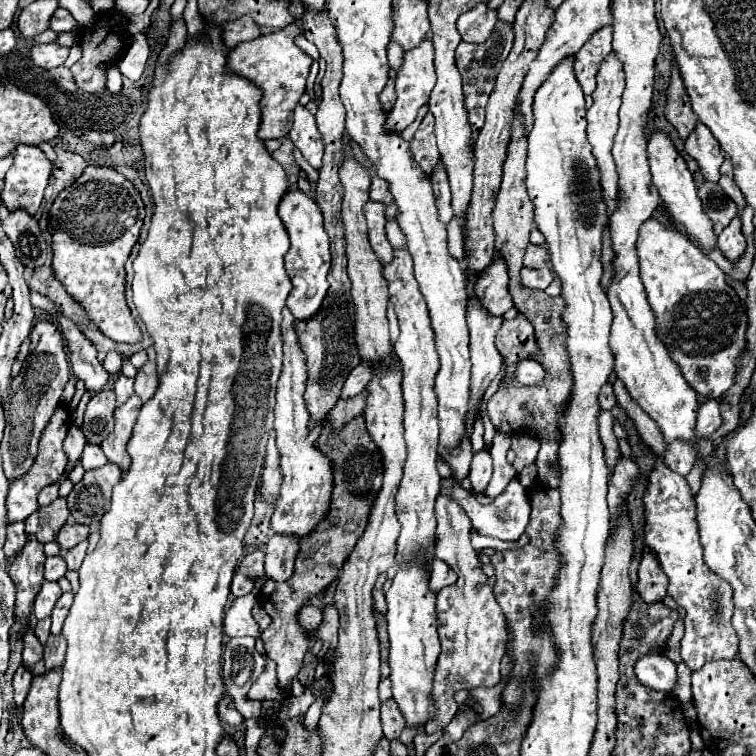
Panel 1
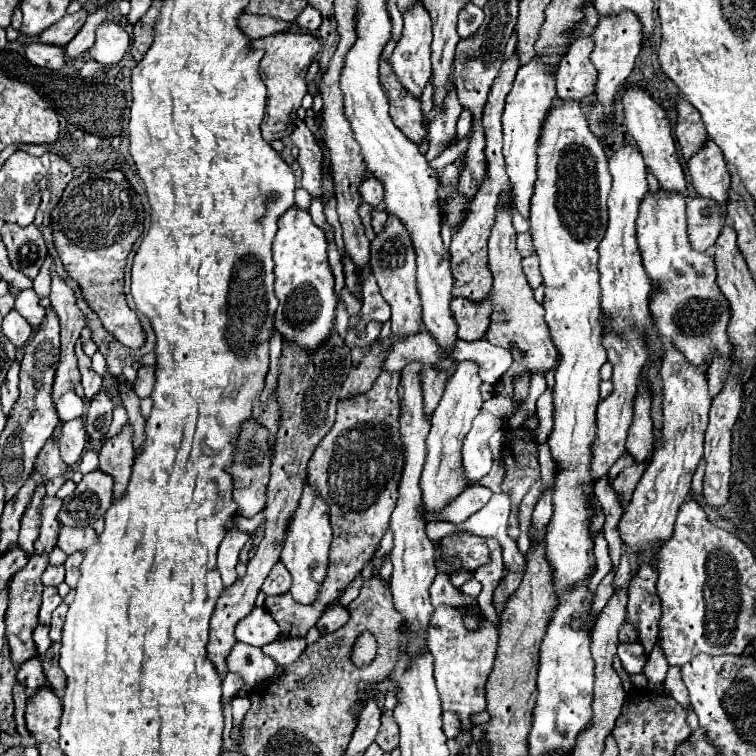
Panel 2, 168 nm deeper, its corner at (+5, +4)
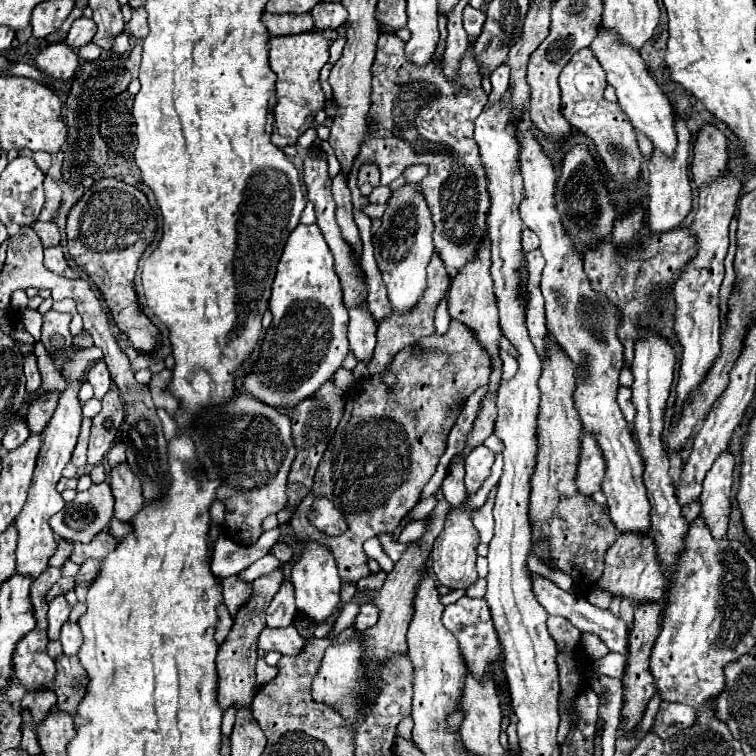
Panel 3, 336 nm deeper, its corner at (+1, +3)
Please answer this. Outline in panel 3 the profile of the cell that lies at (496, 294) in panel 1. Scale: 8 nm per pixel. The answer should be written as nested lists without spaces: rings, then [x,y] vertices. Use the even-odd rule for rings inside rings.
[[[451,321],[447,335],[421,337],[415,345],[441,353],[415,359],[409,345],[387,367],[397,375],[393,387],[383,385],[383,373],[379,373],[357,381],[345,393],[345,413],[315,473],[313,491],[301,501],[291,519],[297,539],[309,537],[333,553],[343,583],[369,575],[363,543],[383,531],[395,531],[401,519],[417,505],[423,487],[445,453],[447,435],[465,399],[489,383],[489,361],[485,361],[485,353],[477,349],[477,341],[473,341],[473,333],[465,325]],[[315,495],[327,495],[345,513],[349,529],[343,535],[329,537],[309,525],[305,511]]]

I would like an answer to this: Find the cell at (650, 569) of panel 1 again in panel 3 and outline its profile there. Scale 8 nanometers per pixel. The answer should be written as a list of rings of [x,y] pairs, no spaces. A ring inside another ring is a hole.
[[[639,605],[635,607],[635,627],[629,635],[629,653],[627,653],[627,667],[623,675],[623,709],[621,709],[621,719],[623,719],[623,735],[631,735],[637,725],[641,723],[641,717],[647,709],[647,703],[655,695],[653,691],[653,675],[649,671],[649,657],[651,649],[655,645],[655,639],[659,635],[659,619],[661,619],[661,605]]]

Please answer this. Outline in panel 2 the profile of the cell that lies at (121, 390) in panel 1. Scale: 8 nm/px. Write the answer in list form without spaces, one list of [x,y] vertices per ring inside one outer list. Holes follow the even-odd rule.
[[[117,404],[117,406],[113,408],[113,424],[111,424],[109,432],[107,432],[107,438],[109,438],[109,436],[115,436],[115,434],[121,430],[121,426],[123,426],[125,422],[127,422],[125,406],[123,406],[123,404]]]

